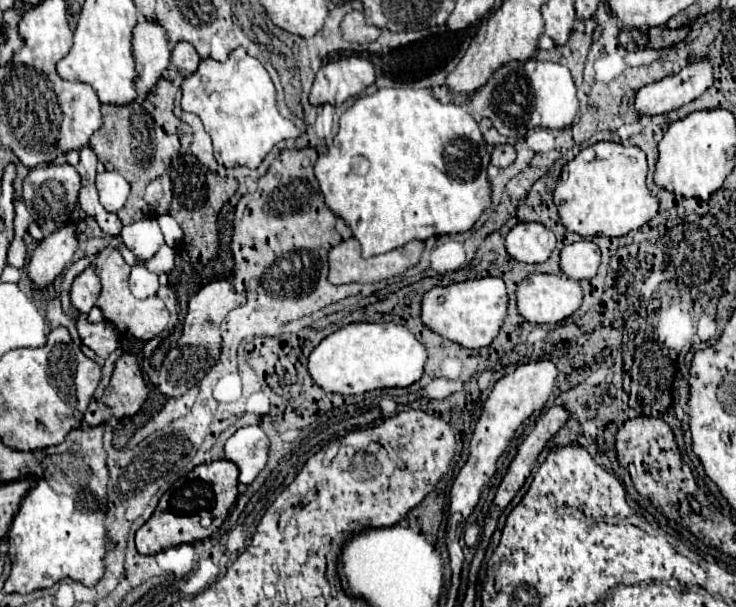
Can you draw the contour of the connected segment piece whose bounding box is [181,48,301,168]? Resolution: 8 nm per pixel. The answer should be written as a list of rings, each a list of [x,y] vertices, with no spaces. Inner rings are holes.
[[[237,48],[225,62],[213,58],[201,60],[199,68],[181,84],[181,108],[193,112],[205,124],[213,140],[213,154],[225,168],[257,168],[271,148],[285,138],[299,138],[293,122],[283,118],[275,106],[275,86],[261,62]]]

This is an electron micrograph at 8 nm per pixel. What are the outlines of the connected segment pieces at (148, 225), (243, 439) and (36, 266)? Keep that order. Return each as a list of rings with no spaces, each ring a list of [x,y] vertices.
[[[147,218],[147,220],[133,222],[129,226],[123,226],[121,240],[139,260],[149,260],[165,244],[155,218]]]
[[[259,426],[239,428],[225,442],[225,458],[239,468],[239,482],[251,484],[267,464],[269,438]]]
[[[77,222],[67,224],[65,228],[49,234],[33,252],[27,274],[37,290],[51,286],[71,262],[73,252],[77,250]]]

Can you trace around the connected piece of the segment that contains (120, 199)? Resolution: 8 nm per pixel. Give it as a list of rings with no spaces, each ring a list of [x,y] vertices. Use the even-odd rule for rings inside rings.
[[[101,170],[97,174],[97,190],[103,208],[109,212],[119,212],[129,196],[127,180],[121,174],[107,172],[107,170]]]

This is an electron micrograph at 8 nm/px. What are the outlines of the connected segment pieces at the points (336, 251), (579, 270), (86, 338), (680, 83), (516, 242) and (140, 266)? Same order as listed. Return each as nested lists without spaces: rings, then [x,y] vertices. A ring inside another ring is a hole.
[[[355,238],[343,240],[341,244],[337,244],[331,252],[329,252],[329,282],[331,284],[351,284],[351,282],[379,282],[379,280],[387,280],[393,278],[397,274],[403,274],[405,270],[413,268],[421,254],[423,254],[423,242],[419,240],[411,240],[401,248],[395,248],[387,254],[379,254],[379,256],[371,256],[371,258],[363,258],[361,256],[361,246]]]
[[[581,240],[561,250],[559,266],[567,278],[583,280],[583,278],[593,278],[597,274],[599,260],[601,260],[601,252],[597,244],[589,240]]]
[[[81,312],[77,314],[77,330],[85,346],[89,346],[97,356],[107,358],[117,346],[119,346],[119,334],[111,322],[91,324],[87,322],[87,316]]]
[[[707,58],[687,64],[679,74],[647,84],[635,96],[635,110],[639,116],[655,116],[689,104],[713,84],[713,70]]]
[[[521,222],[507,234],[505,248],[517,262],[545,262],[555,248],[555,234],[539,222]]]
[[[135,262],[131,266],[131,274],[129,274],[129,288],[131,288],[133,296],[149,298],[149,296],[157,294],[157,288],[159,288],[157,274],[147,270],[147,266],[143,262]]]

